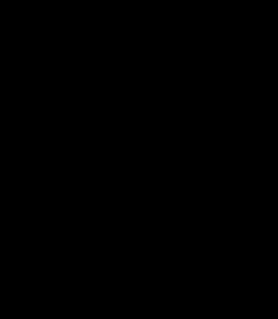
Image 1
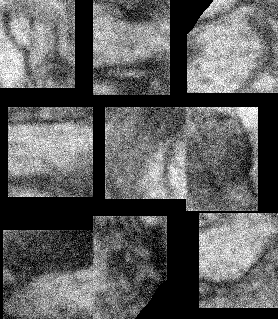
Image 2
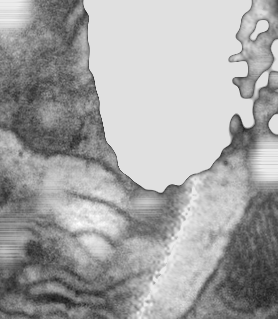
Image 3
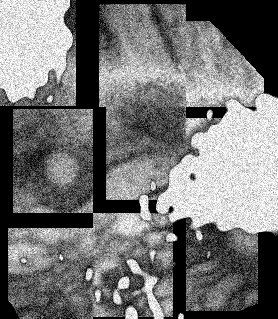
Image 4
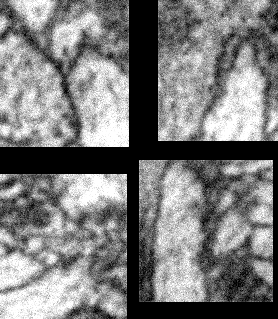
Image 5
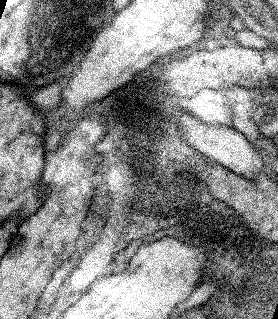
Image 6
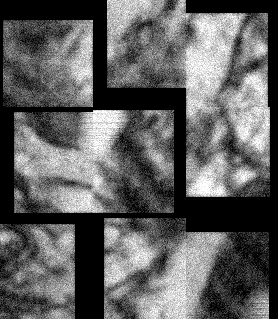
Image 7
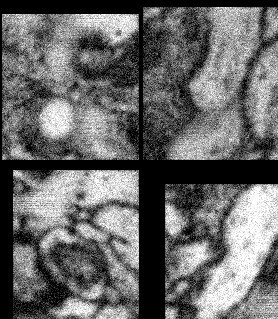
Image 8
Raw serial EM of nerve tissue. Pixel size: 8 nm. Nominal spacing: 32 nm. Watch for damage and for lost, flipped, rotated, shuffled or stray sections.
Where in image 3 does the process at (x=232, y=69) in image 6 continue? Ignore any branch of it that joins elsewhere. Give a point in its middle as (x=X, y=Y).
(x=138, y=253)

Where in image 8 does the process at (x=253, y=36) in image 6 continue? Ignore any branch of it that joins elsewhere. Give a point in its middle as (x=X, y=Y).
(x=111, y=314)

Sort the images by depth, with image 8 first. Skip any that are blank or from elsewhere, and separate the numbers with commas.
8, 4, 5, 3, 2, 7, 6

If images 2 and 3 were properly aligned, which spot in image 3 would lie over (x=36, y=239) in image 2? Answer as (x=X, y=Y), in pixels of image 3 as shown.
(x=275, y=224)

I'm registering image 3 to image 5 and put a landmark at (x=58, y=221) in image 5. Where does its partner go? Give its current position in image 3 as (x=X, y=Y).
(x=23, y=241)

